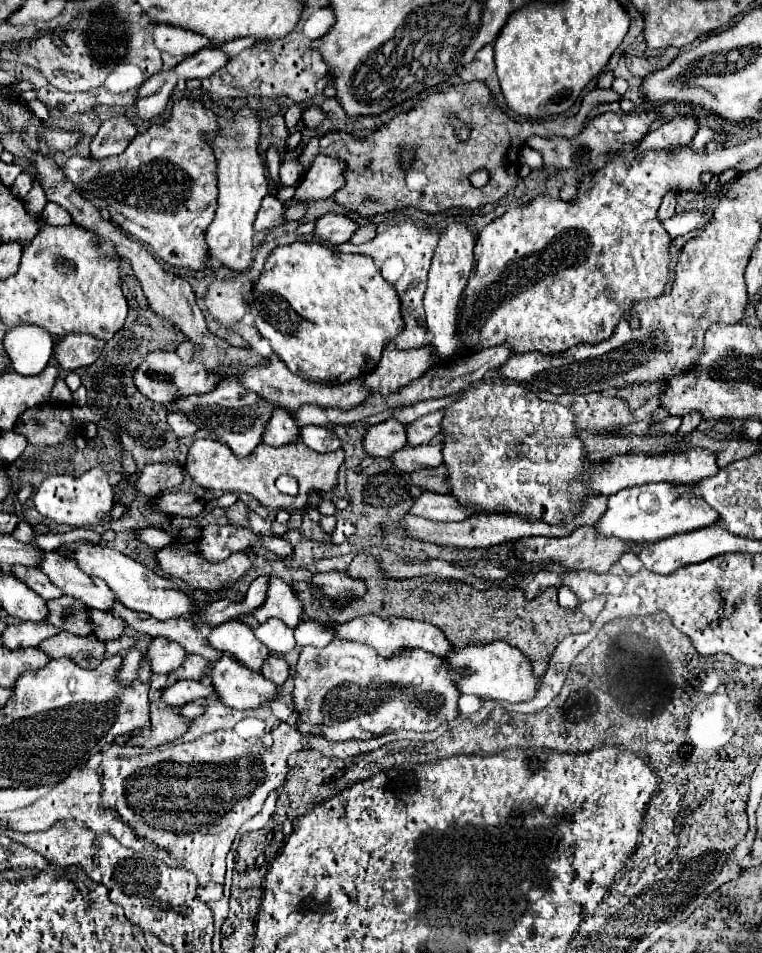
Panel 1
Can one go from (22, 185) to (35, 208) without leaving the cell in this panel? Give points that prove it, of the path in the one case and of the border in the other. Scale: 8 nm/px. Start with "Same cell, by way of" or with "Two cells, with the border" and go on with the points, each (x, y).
Two cells, with the border (22, 199), (24, 199), (24, 197), (32, 190), (34, 186), (31, 174)

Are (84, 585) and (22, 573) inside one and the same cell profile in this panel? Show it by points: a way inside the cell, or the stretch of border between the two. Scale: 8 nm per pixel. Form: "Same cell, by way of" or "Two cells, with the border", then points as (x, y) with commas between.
Two cells, with the border (37, 567), (46, 576), (49, 576), (50, 582), (60, 588), (64, 595)

